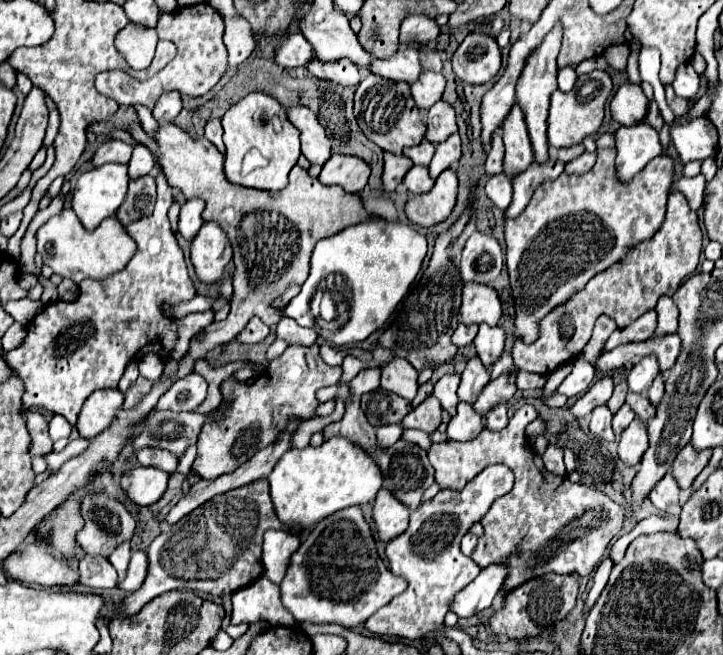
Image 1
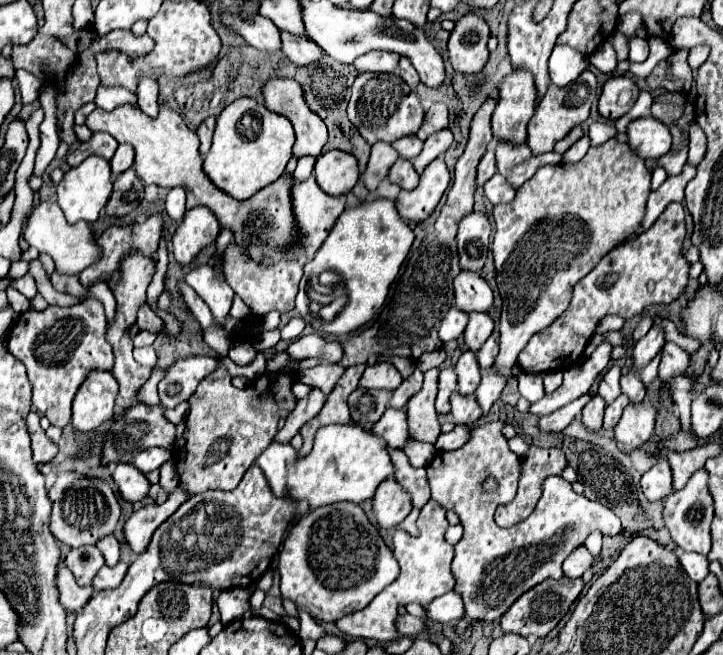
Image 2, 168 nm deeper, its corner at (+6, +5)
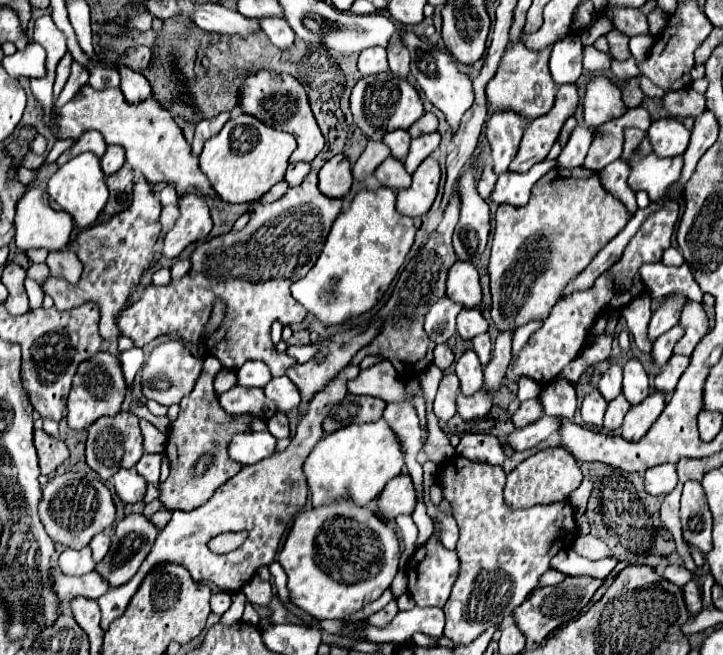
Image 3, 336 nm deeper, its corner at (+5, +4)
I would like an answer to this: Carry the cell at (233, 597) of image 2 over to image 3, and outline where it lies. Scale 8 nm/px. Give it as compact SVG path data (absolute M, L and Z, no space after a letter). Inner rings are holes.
M219 591L215 595L211 595L211 611L217 615L223 615L231 605L231 595L225 591Z

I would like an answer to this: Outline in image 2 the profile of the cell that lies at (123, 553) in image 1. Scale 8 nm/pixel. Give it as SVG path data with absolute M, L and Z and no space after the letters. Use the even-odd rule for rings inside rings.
M106 536L96 544L96 548L102 552L106 566L116 566L120 560L120 542L114 536Z

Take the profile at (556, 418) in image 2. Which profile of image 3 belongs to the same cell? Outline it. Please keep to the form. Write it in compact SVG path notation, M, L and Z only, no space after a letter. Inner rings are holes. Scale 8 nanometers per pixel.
M543 415L539 421L535 421L533 425L527 425L523 429L515 429L513 433L507 435L507 445L513 449L513 451L525 451L525 449L531 449L535 447L537 443L541 443L543 439L547 439L551 433L557 431L561 419L555 419L555 417L549 417L549 415Z

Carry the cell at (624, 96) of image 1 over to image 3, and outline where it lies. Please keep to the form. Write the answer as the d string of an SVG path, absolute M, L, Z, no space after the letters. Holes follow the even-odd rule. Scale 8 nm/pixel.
M593 77L587 83L583 97L583 119L589 127L599 127L611 119L621 117L627 111L621 89L609 77Z

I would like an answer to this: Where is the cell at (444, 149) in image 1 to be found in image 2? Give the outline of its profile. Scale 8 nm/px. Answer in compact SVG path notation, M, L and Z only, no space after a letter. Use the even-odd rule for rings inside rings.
M446 128L446 130L440 130L436 134L432 134L426 142L424 142L424 150L420 152L420 156L414 160L414 168L418 174L424 172L424 168L436 160L440 154L444 154L452 144L452 132Z

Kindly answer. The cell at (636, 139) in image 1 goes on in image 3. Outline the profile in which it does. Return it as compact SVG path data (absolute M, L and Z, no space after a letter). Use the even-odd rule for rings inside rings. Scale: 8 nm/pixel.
M665 117L665 119L653 121L647 135L651 139L655 155L673 157L673 155L683 155L685 153L685 149L689 145L691 131L679 119Z

